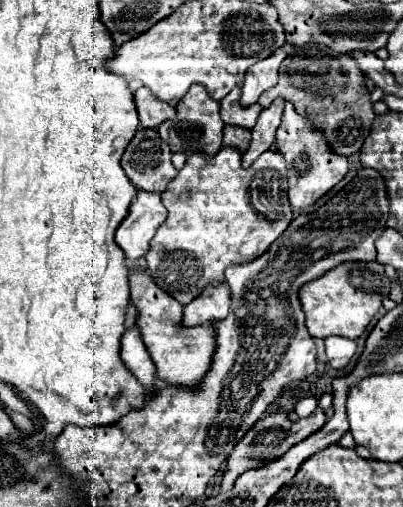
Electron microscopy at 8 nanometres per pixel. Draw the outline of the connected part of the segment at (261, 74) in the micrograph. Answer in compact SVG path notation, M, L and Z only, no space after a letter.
M284 44L270 58L250 66L250 70L246 72L244 84L242 84L242 94L240 94L242 106L250 106L254 102L258 102L262 92L266 92L268 88L278 84L278 68L280 68L282 60L288 58L288 54L292 54L292 52L294 52L294 46Z

